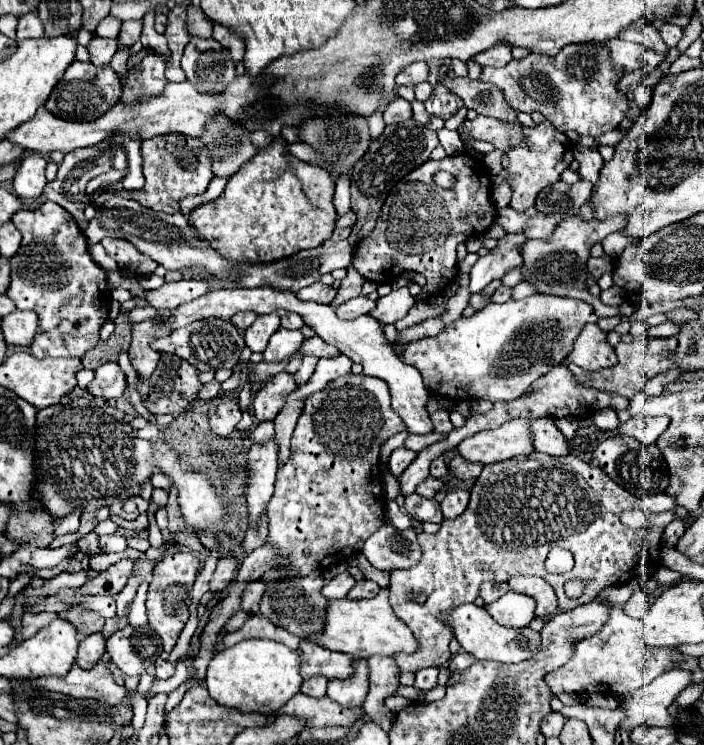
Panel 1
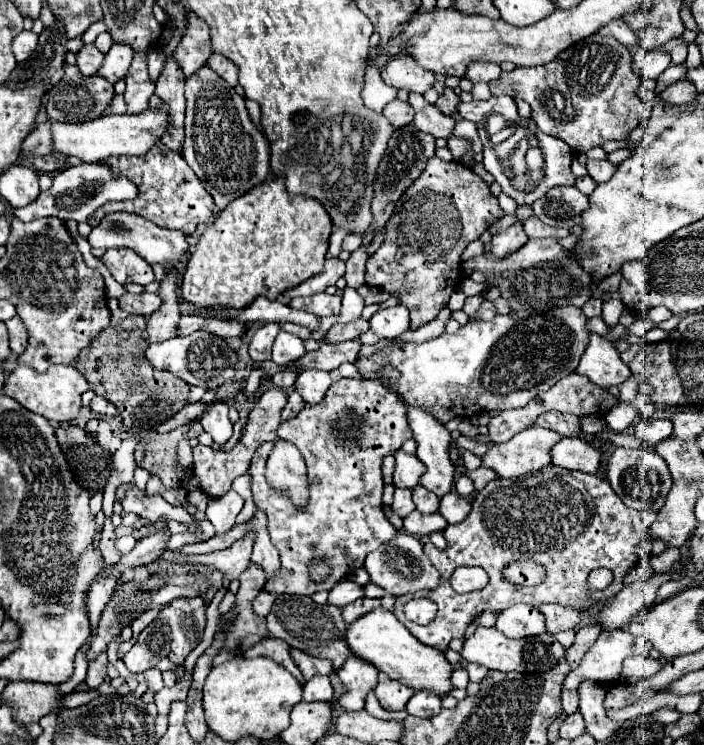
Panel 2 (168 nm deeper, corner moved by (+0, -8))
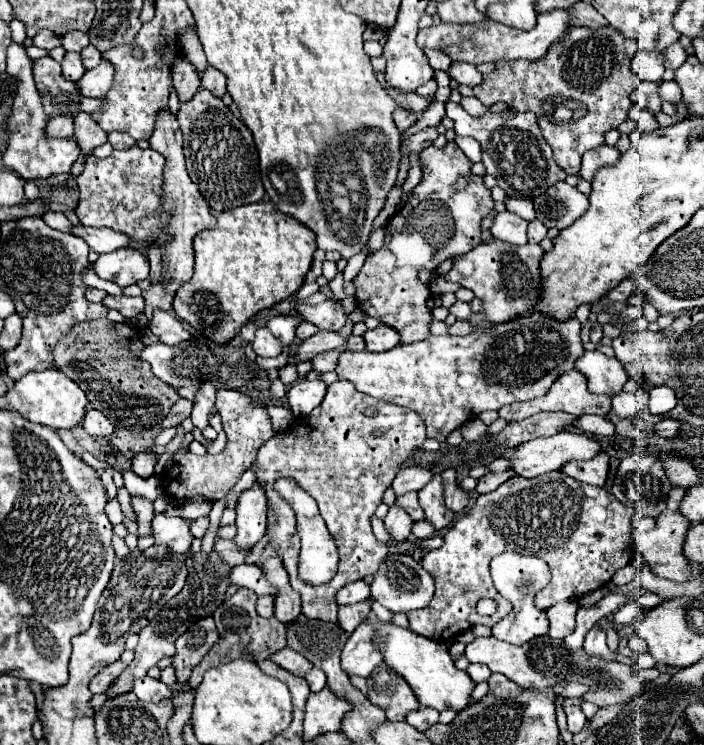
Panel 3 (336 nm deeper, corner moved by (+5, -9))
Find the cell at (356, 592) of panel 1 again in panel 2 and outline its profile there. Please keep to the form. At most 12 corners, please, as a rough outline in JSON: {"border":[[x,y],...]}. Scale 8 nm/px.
{"border":[[367,597],[345,605],[343,619],[347,623],[377,609],[379,599]]}

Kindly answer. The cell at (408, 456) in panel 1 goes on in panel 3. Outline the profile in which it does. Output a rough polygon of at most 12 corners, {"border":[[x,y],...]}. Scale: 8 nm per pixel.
{"border":[[420,466],[402,468],[392,488],[396,496],[418,492],[432,480]]}

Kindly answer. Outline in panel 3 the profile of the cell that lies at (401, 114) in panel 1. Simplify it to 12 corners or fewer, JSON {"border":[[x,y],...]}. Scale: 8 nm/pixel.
{"border":[[406,108],[394,110],[394,122],[400,132],[416,122],[416,114]]}

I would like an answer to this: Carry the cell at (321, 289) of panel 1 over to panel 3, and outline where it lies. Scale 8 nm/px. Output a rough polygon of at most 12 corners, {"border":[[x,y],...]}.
{"border":[[298,302],[296,310],[320,330],[340,330],[346,312],[340,302],[316,306]]}

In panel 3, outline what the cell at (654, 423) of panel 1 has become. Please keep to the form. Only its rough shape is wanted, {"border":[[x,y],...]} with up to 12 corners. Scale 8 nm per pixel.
{"border":[[662,420],[654,426],[654,433],[672,439],[680,432],[680,422]]}

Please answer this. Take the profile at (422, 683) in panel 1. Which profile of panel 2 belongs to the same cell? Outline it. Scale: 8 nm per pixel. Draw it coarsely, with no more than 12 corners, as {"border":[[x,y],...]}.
{"border":[[415,691],[407,713],[433,717],[441,711],[441,697],[431,691]]}

